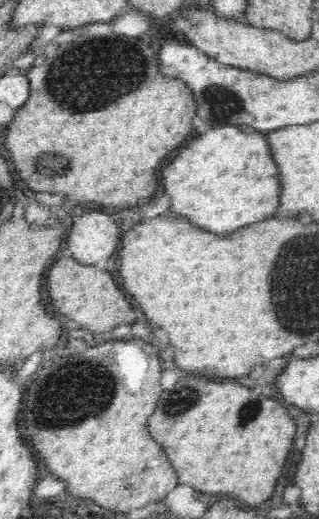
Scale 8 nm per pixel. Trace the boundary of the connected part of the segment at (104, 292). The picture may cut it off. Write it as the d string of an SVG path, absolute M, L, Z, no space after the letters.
M69 257L69 259L59 259L51 266L46 275L49 277L45 281L48 285L47 293L49 293L49 299L51 299L55 313L64 320L76 321L81 329L86 329L89 333L109 334L115 327L125 324L131 325L137 319L133 306L125 298L126 294L103 265L85 266L85 264L78 263Z

